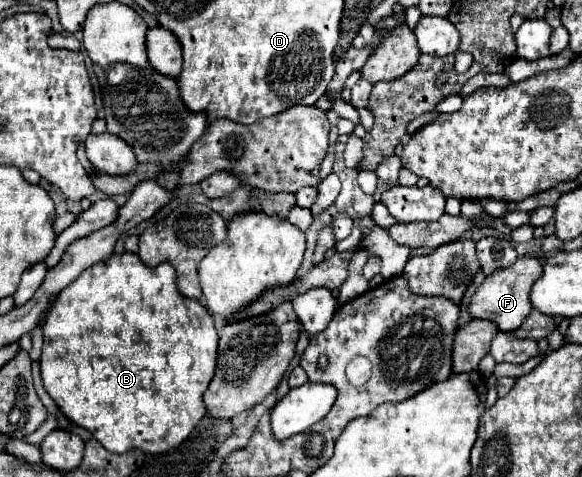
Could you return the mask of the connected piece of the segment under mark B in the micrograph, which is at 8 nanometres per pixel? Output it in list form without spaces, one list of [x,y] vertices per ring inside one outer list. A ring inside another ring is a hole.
[[[113,254],[59,292],[43,324],[41,378],[59,410],[89,430],[109,452],[123,454],[137,448],[145,454],[161,454],[179,446],[205,416],[203,392],[215,372],[217,340],[207,308],[177,290],[171,264],[147,268],[137,254]]]

